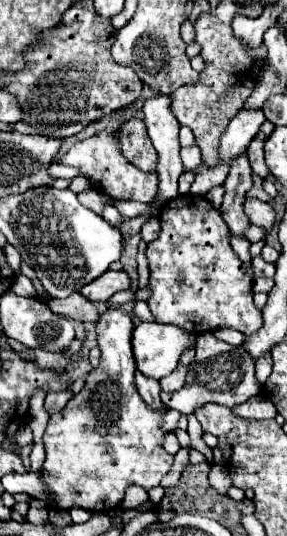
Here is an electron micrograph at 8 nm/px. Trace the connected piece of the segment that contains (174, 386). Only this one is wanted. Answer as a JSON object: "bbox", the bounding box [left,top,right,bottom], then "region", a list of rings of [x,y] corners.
{"bbox":[159,366,187,392],"region":[[[177,366],[169,376],[165,376],[163,380],[159,380],[161,390],[163,392],[175,392],[175,390],[179,390],[185,384],[185,374],[187,374],[187,368],[185,366]]]}

